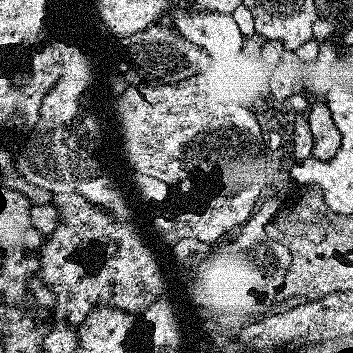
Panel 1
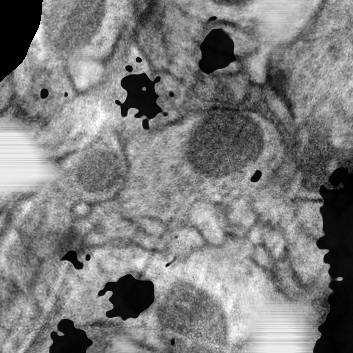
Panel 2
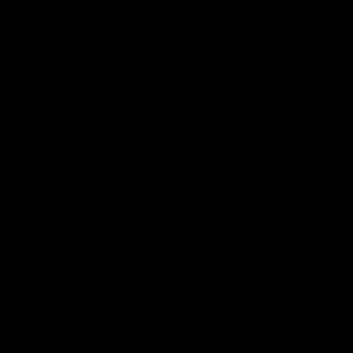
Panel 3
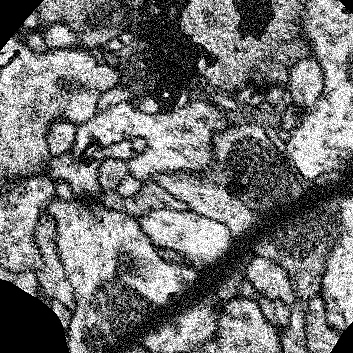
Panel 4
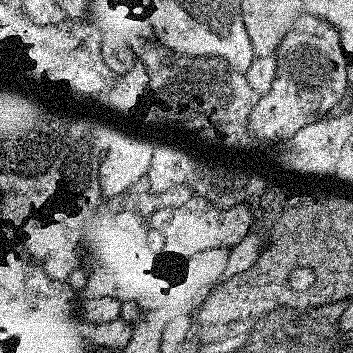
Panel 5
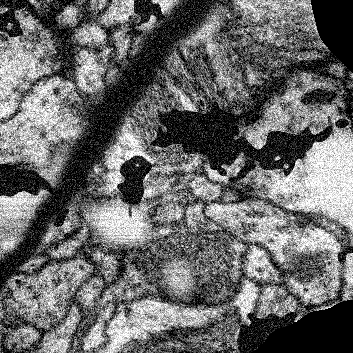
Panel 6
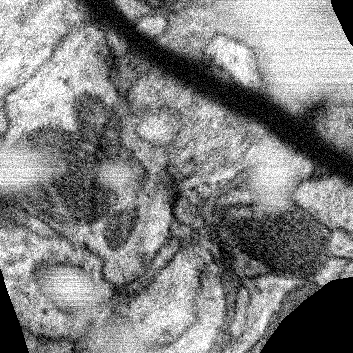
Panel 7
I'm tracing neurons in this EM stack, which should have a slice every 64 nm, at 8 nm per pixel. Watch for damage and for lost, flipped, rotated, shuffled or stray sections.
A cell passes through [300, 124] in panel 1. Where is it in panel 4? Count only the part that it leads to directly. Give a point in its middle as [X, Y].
[292, 118]

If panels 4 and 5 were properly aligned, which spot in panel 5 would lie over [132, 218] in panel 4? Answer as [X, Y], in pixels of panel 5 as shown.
[103, 195]

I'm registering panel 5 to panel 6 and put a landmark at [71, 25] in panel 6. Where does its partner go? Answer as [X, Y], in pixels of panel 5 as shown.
[89, 322]

